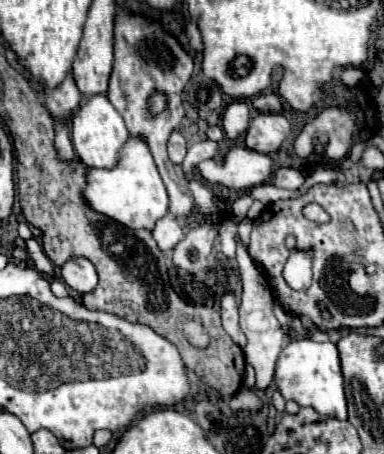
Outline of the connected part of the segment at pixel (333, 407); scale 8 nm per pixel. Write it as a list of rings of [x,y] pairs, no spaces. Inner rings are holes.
[[[298,340],[284,346],[276,364],[276,386],[286,400],[294,400],[300,406],[312,406],[322,416],[332,416],[346,420],[346,396],[344,396],[344,376],[340,368],[340,352],[334,342],[314,342]]]

